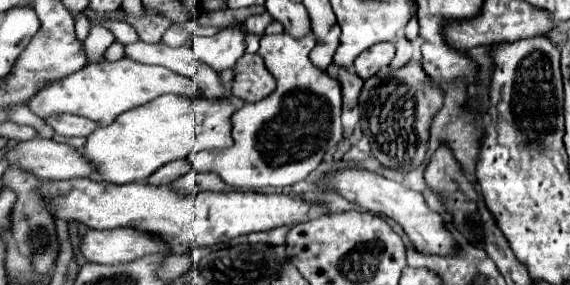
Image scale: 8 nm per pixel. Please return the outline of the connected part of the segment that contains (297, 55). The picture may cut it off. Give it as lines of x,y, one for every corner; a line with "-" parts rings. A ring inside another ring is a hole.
286,33
260,39
258,53
276,77
276,91
258,105
244,105
244,109
232,115
234,145
192,153
188,159
196,171
216,173
234,189
262,189
294,185
320,165
328,143
332,149
342,141
342,99
338,81
310,63
308,53
314,45
316,39
312,33
302,39
294,39

